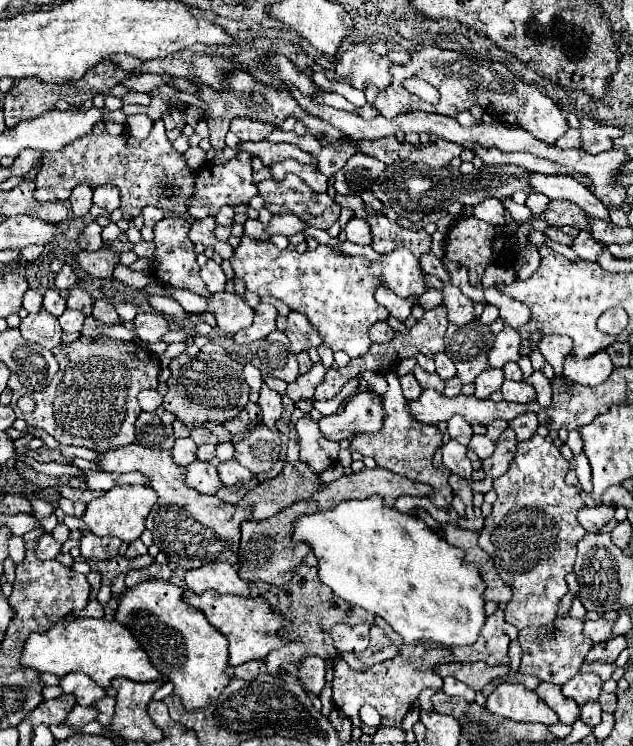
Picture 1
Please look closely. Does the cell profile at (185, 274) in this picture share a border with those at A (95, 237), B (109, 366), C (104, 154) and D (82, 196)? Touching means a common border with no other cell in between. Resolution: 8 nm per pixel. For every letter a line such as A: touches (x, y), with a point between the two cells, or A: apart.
A: apart
B: apart
C: touches (177, 216)
D: apart

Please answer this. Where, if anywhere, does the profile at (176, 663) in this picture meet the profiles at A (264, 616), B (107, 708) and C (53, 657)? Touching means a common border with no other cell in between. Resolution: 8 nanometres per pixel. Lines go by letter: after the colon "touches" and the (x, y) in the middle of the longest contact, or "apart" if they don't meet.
A: touches (210, 624)
B: apart
C: touches (139, 646)

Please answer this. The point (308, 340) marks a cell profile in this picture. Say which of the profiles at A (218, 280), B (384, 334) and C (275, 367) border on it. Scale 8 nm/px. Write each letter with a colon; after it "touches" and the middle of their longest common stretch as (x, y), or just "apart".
A: apart
B: apart
C: touches (289, 342)

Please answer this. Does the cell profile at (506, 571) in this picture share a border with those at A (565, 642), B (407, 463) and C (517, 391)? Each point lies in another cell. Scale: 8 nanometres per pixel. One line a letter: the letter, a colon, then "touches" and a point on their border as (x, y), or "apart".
A: touches (539, 626)
B: apart
C: apart

